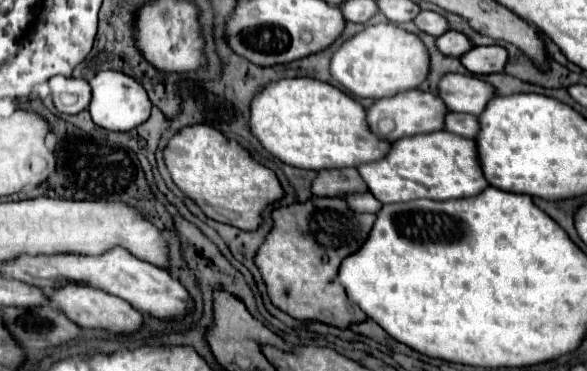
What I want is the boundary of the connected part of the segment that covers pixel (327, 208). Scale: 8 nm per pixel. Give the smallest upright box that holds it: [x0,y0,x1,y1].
[254,196,376,328]

